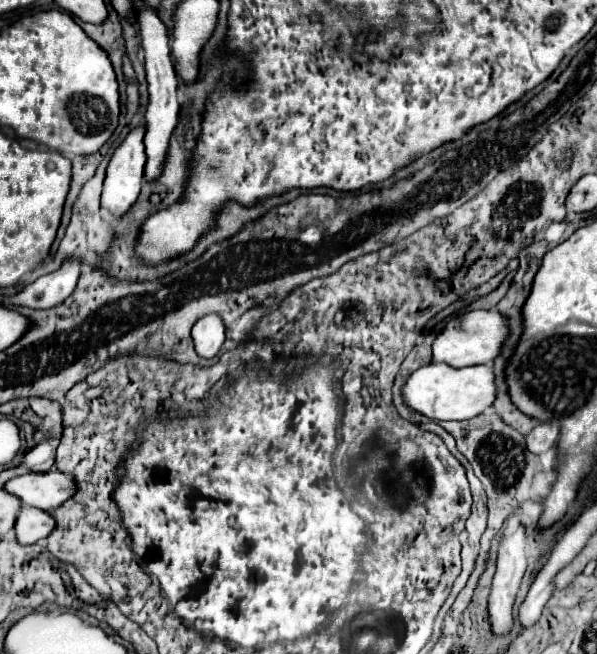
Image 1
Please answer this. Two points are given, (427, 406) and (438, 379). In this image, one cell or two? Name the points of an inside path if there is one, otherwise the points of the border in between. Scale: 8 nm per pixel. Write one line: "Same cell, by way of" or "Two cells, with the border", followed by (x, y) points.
Same cell, by way of (422, 386)

